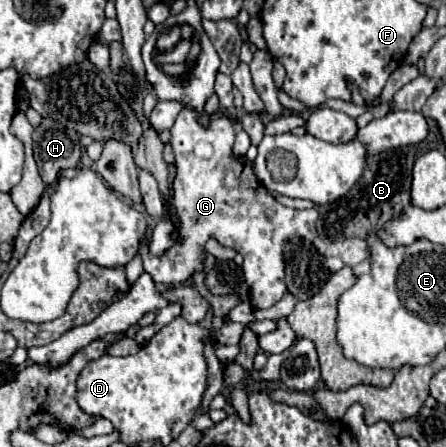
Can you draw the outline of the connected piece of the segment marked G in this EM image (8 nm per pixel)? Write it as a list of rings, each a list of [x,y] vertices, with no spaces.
[[[182,109],[178,119],[174,121],[170,129],[170,143],[176,155],[176,177],[172,183],[172,207],[178,215],[180,227],[178,227],[178,237],[180,241],[174,241],[174,245],[162,253],[154,255],[150,253],[150,237],[152,237],[152,227],[146,229],[144,241],[140,245],[140,257],[144,263],[144,271],[150,273],[150,277],[156,283],[164,285],[174,285],[174,283],[184,283],[192,279],[194,273],[202,271],[204,267],[204,255],[206,255],[206,241],[216,239],[220,245],[234,249],[236,253],[242,253],[244,257],[244,279],[250,289],[250,303],[254,309],[268,309],[274,303],[278,303],[286,295],[286,285],[284,285],[284,245],[286,241],[292,241],[294,237],[302,237],[304,241],[314,241],[318,237],[316,231],[316,219],[318,211],[316,209],[288,209],[284,207],[272,193],[258,181],[254,173],[254,161],[248,157],[236,157],[232,151],[234,145],[234,121],[224,117],[224,115],[210,115],[210,125],[202,125],[198,121],[198,113],[194,109]]]

